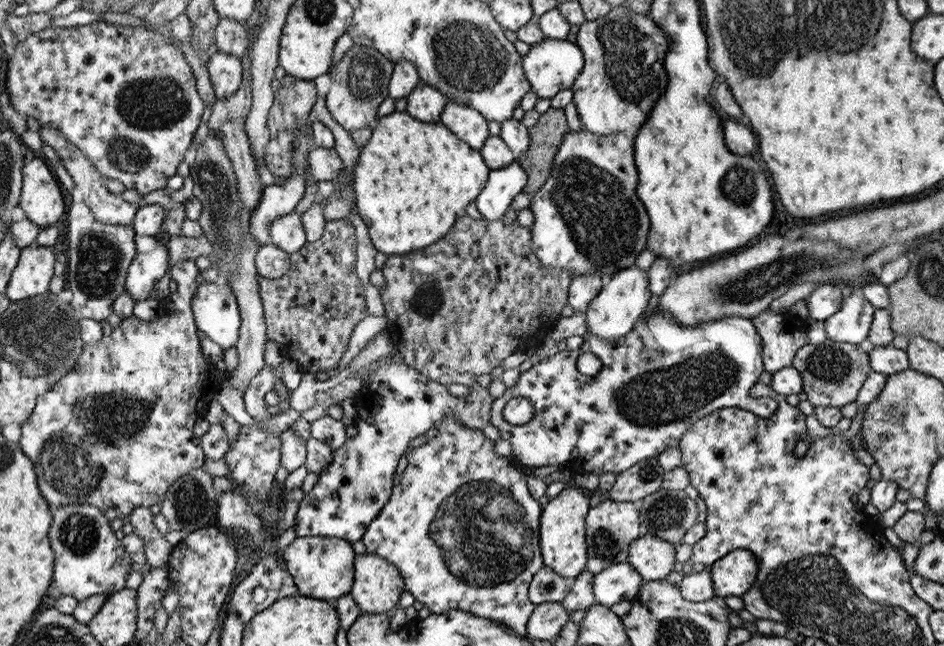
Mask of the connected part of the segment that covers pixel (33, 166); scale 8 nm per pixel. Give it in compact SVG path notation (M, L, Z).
M36 156L36 160L24 164L21 173L23 183L19 205L24 214L42 228L56 225L66 214L66 202L48 166Z

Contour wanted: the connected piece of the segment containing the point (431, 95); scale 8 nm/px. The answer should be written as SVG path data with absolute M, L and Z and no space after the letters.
M420 84L407 97L405 111L422 122L439 122L447 102L442 92L426 84Z

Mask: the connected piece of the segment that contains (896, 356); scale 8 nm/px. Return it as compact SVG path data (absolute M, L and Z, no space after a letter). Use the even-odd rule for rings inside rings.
M892 344L886 346L867 347L872 371L886 374L888 377L893 374L910 369L910 360L904 350L894 347Z

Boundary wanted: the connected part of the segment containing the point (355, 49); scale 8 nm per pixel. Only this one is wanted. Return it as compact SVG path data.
M353 44L339 63L329 69L331 86L325 97L330 116L346 130L362 130L374 126L381 102L389 96L389 82L395 63L371 46Z

